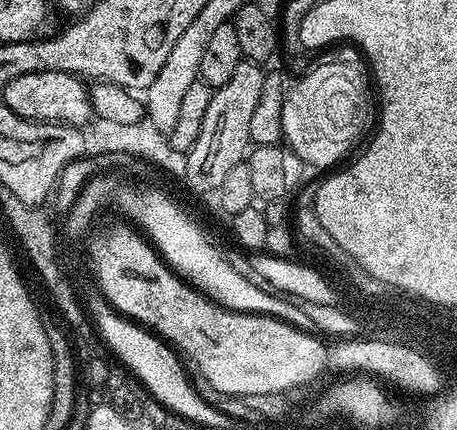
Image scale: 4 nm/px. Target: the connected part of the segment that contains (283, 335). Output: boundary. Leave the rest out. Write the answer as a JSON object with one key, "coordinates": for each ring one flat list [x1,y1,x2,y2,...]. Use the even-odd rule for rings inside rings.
{"coordinates":[[109,224,103,236,99,236,97,246,91,250,93,257,93,270,97,273,97,282,101,285,101,290,105,293,104,301,112,306,119,314,124,314,126,318,134,321,139,326,145,327,146,330,152,330,159,338,165,339,170,346,176,348,186,359,197,365,196,373,200,377,206,378,211,388,215,388,224,394,236,394,241,396,259,396,260,393,281,393,285,394,293,390,296,386,305,386,308,382,313,382,325,370,325,350,321,347,322,339,314,336,312,333,305,333,302,330,296,330,294,326,288,326,285,322,280,322,278,318,270,318,263,314,247,314,239,310,227,310,224,306,217,305,212,298,206,296,202,291,194,288,180,274,174,272,167,265,164,258,157,253,156,249,132,225,115,226]]}

